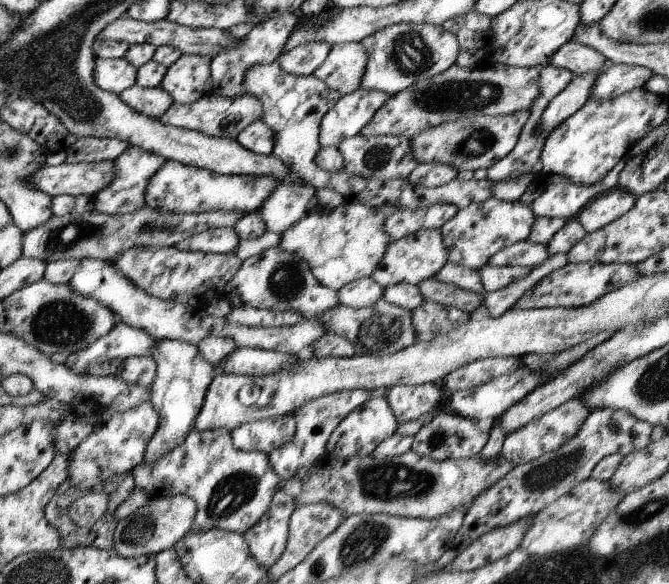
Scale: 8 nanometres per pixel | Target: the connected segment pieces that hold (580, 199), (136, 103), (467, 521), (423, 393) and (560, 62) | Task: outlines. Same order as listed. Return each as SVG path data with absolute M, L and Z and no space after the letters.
M623 158L623 160L615 164L615 166L605 174L605 178L601 178L599 182L591 186L577 186L577 184L573 184L573 182L561 175L537 176L533 184L527 187L527 190L522 194L519 201L528 205L535 217L565 218L565 221L573 219L578 212L582 208L585 208L594 198L617 187L617 176L619 176L619 173L623 170L625 163Z
M130 86L118 94L119 100L129 106L131 110L143 116L158 120L159 116L169 110L173 100L171 96L159 87Z
M595 408L590 410L577 434L569 438L553 452L545 452L539 458L525 464L514 465L503 478L491 484L487 490L475 495L462 518L461 526L452 540L452 548L457 553L465 550L473 540L491 528L507 526L519 518L537 514L545 505L551 504L559 496L567 494L576 484L590 477L593 466L610 454L628 455L630 452L643 450L649 444L651 425L635 418L625 410L613 408Z
M439 383L393 385L383 393L397 423L419 419L439 402Z
M571 38L549 56L547 65L568 70L573 76L579 76L587 72L600 73L606 69L609 62L596 50Z

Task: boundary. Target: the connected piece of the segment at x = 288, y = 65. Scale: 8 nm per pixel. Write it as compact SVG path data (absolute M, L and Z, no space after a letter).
M326 42L299 44L287 52L280 52L276 61L279 68L287 74L311 75L317 66L321 66L321 62L325 60L328 49L329 46Z

